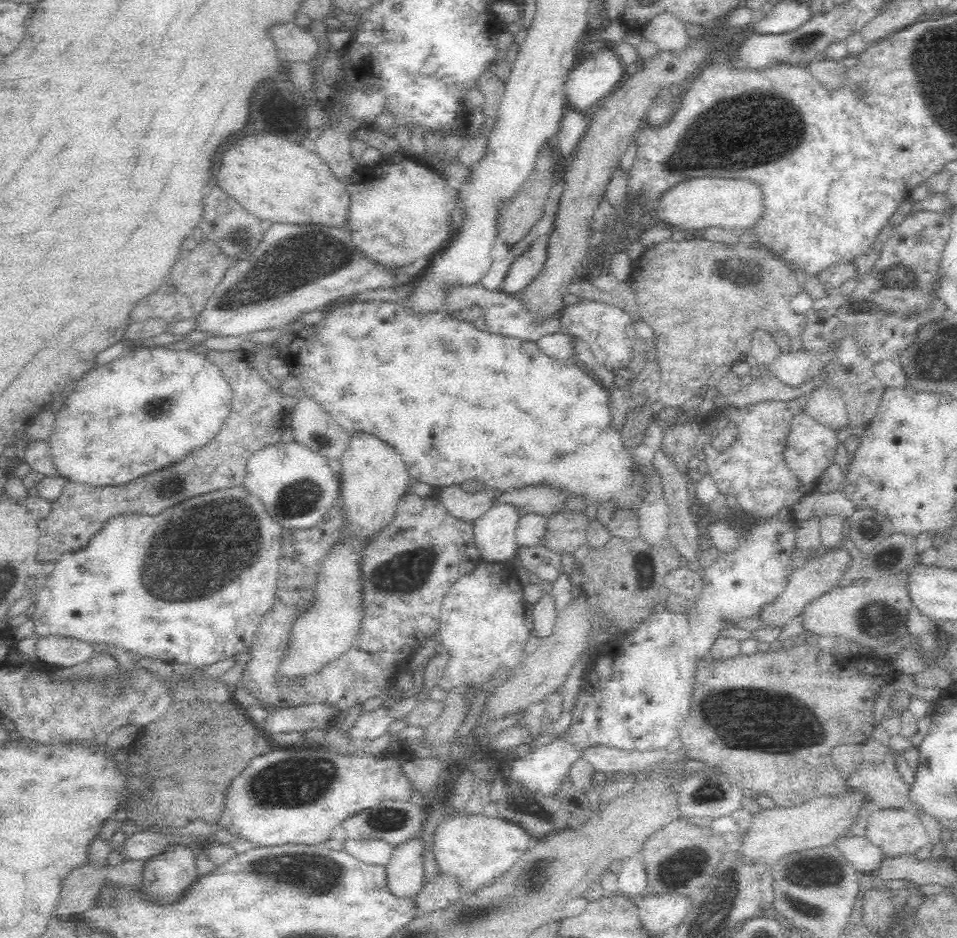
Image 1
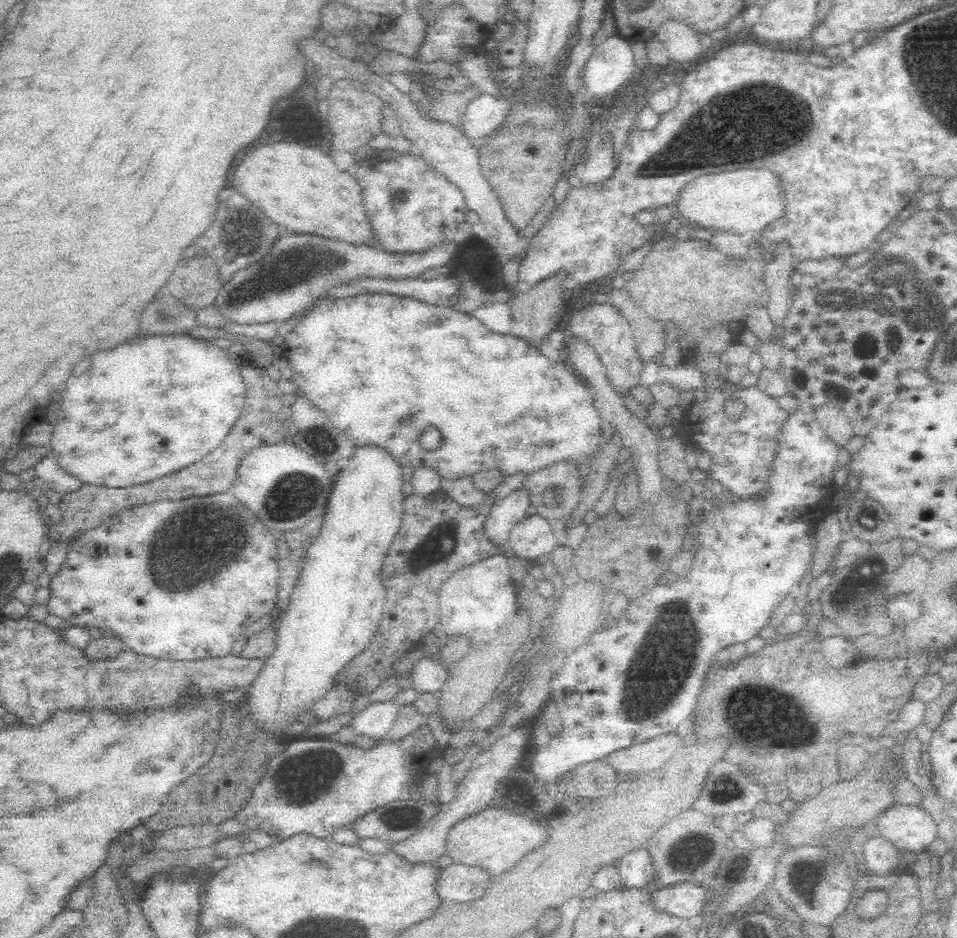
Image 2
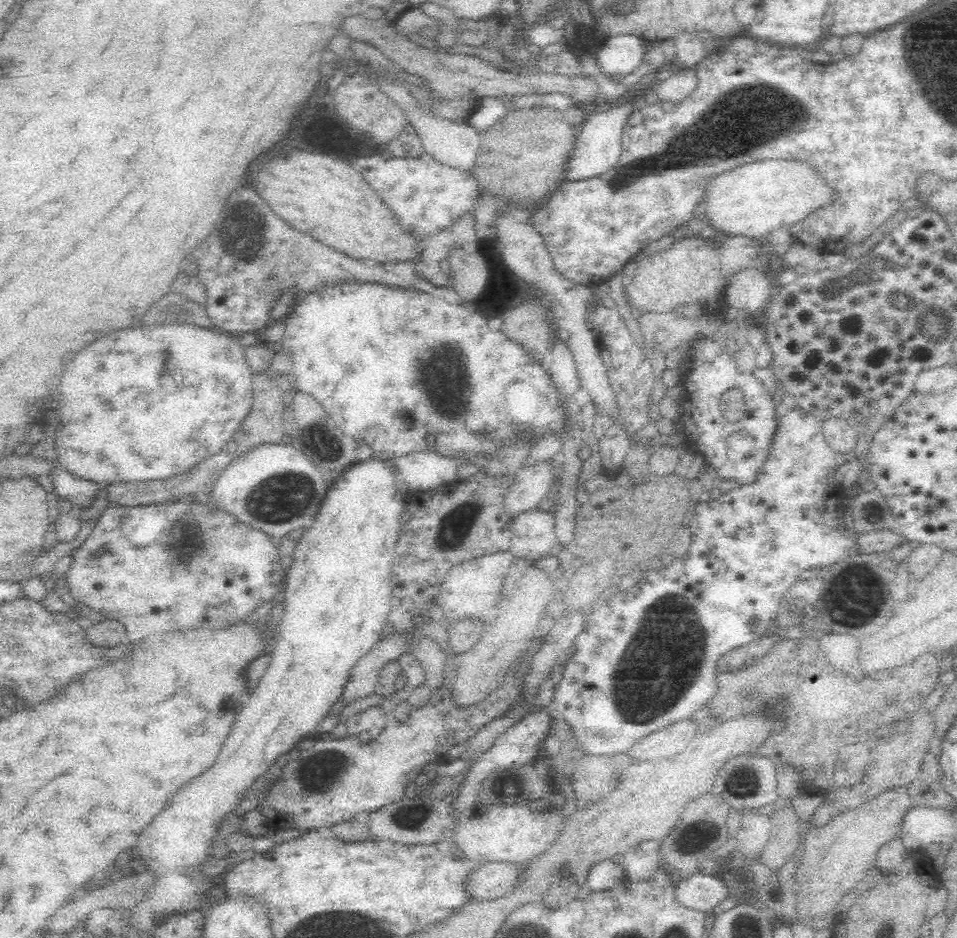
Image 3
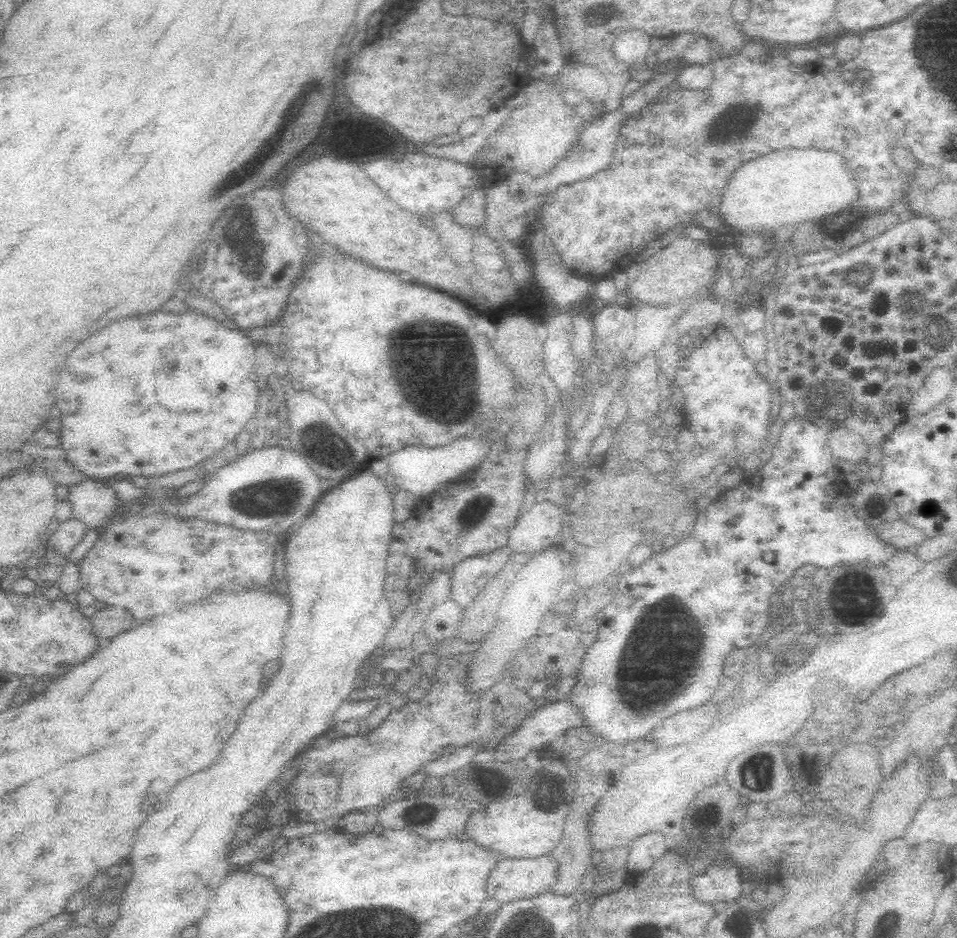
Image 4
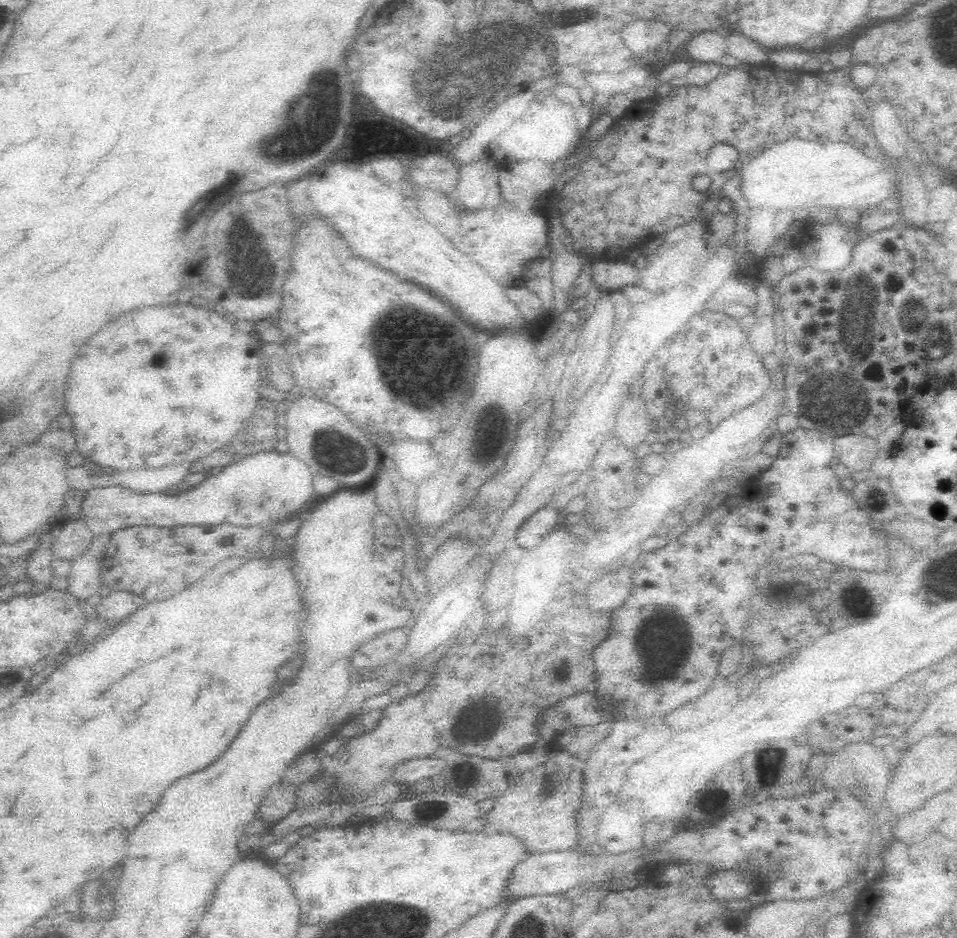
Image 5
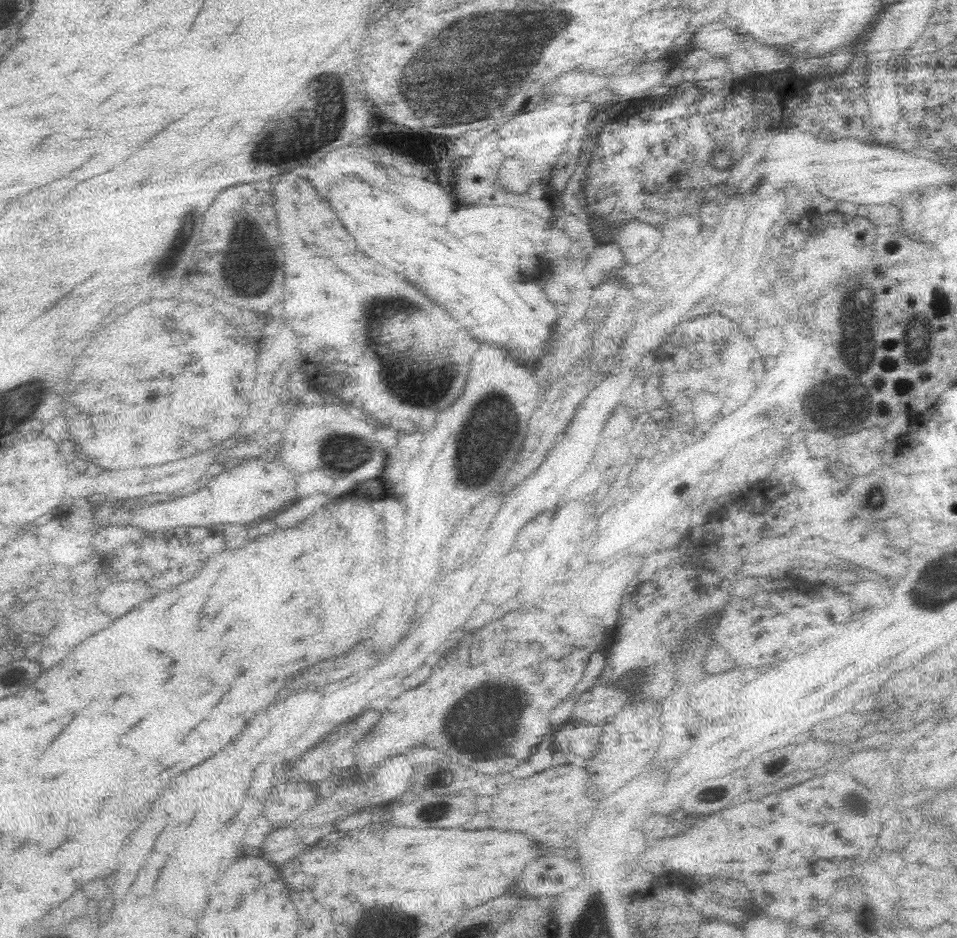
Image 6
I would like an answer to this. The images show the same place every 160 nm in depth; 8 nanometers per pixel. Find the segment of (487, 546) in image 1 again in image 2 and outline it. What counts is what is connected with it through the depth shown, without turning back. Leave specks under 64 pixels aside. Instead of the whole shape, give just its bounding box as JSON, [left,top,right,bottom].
[485,484,531,540]

